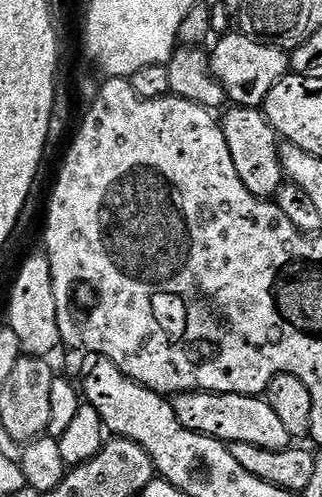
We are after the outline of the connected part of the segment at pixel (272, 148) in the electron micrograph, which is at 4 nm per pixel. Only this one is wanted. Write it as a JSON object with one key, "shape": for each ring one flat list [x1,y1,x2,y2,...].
{"shape":[[252,105,229,107,224,113,225,117,220,118,221,130,227,139,227,151,231,151,231,159,235,162,235,171,239,171,239,179,243,179,243,187,247,187,256,197,276,198,287,181,279,159,279,135,276,129,265,113]]}

